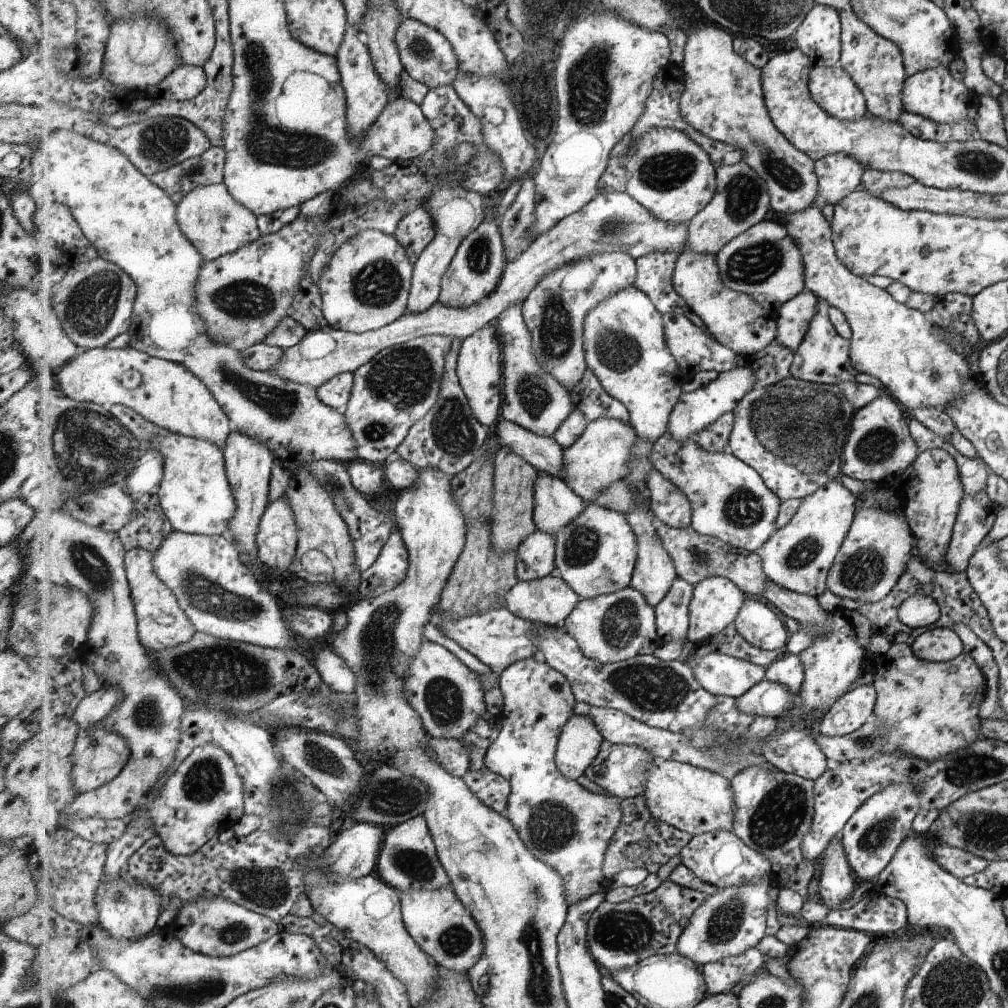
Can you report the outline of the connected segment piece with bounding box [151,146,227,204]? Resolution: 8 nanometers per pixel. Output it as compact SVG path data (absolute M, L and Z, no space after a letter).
M211 147L203 156L190 158L161 174L153 174L153 182L168 194L173 202L179 204L191 190L207 184L224 182L227 150L224 147Z

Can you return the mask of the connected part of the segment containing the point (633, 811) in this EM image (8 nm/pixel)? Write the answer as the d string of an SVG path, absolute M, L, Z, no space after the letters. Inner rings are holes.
M644 795L624 799L621 808L623 808L624 817L621 819L620 828L617 829L616 836L613 837L603 861L603 870L609 879L612 879L619 872L631 868L631 866L647 866L649 870L653 866L657 866L657 870L659 870L671 858L680 856L680 852L689 844L689 841L693 837L692 834L675 828L669 822L663 822L663 820L655 818L651 814L651 808L649 808ZM633 844L644 845L647 848L646 857L641 858L643 864L639 864L636 859L626 857L625 852Z

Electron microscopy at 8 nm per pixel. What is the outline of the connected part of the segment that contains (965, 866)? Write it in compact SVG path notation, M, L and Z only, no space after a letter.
M945 844L935 846L932 852L933 858L955 878L964 879L966 876L975 874L987 866L988 861L977 858L965 850L949 848Z

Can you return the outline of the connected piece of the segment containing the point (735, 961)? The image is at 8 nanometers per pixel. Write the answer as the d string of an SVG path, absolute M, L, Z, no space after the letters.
M755 947L739 956L729 956L702 967L709 995L731 993L731 990L743 980L743 976L757 974L763 968L765 956Z

